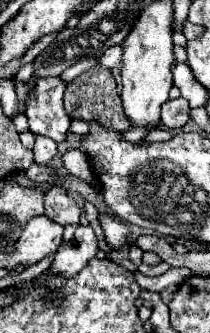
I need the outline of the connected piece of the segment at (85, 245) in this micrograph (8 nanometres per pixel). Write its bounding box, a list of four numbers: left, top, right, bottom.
[49,226,99,276]

